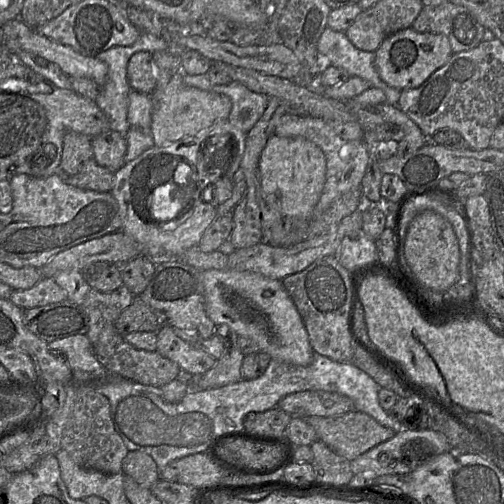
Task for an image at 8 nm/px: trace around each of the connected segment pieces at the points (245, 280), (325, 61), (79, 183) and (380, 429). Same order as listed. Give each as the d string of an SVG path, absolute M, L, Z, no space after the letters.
M209 269L202 271L205 310L215 325L225 324L239 336L252 339L260 352L268 353L272 359L289 364L307 366L313 360L314 350L309 342L303 319L281 280L268 278L260 273L236 270Z
M328 26L318 40L317 50L320 67L335 66L344 70L350 77L360 77L369 82L371 87L384 92L385 104L398 104L401 91L381 80L374 66L375 52L356 48L344 32L332 30Z
M74 131L64 135L56 174L66 184L96 192L110 192L114 179L114 172L96 162L91 137Z
M360 411L330 417L303 417L303 419L315 429L318 440L349 461L396 434L392 429Z

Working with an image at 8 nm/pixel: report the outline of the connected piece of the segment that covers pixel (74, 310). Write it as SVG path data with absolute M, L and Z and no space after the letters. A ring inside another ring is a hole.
M69 299L44 306L23 309L25 327L50 343L76 334L86 334L89 317L82 305Z

